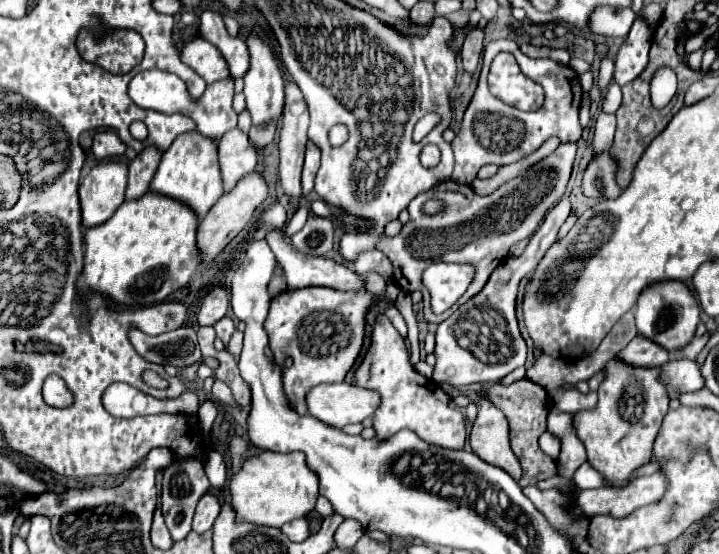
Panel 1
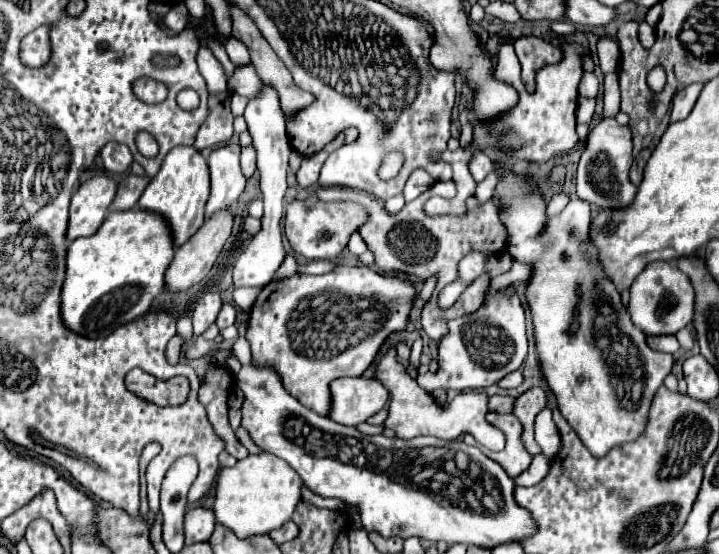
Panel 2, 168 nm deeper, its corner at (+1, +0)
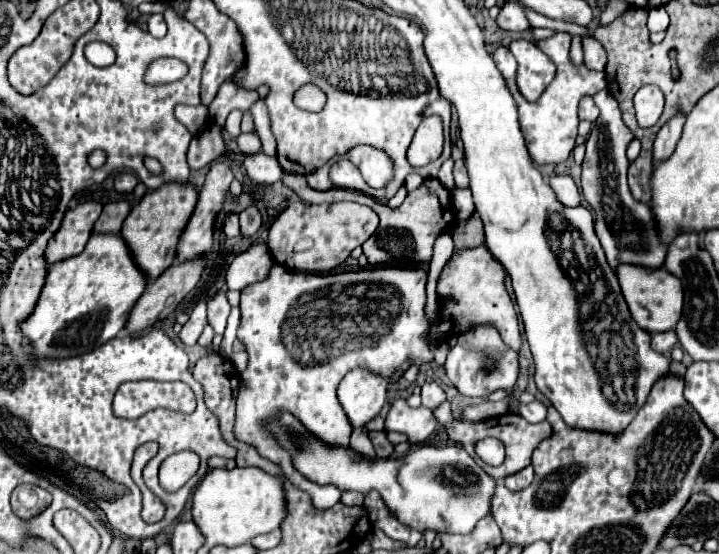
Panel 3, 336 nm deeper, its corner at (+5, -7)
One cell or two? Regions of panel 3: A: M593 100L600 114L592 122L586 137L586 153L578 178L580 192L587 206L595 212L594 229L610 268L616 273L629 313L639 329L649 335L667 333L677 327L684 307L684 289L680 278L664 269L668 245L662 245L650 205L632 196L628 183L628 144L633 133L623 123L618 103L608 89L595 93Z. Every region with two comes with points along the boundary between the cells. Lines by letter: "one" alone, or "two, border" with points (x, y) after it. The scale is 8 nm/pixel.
A: two, border (663, 267), (620, 264), (615, 272)

